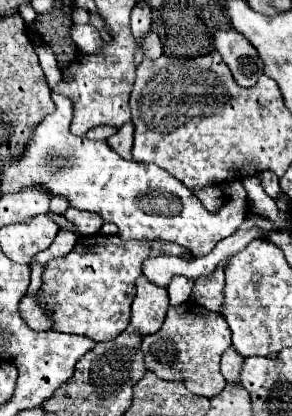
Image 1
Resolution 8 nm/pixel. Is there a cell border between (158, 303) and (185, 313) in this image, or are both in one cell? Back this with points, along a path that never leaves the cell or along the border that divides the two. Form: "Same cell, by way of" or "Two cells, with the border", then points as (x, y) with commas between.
Two cells, with the border (142, 339), (160, 330), (162, 324), (164, 323), (164, 320), (166, 319), (168, 308), (171, 305)

